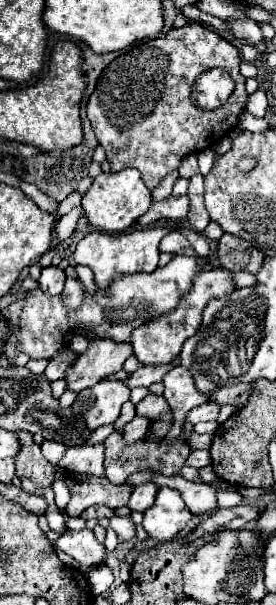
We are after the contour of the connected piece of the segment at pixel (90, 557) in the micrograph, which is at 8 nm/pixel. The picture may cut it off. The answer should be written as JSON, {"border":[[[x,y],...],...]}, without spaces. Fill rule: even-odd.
{"border":[[[67,529],[57,541],[53,541],[51,547],[53,553],[65,551],[67,555],[71,555],[79,563],[81,573],[89,573],[89,569],[99,565],[105,555],[105,547],[95,539],[91,529],[83,529],[83,531]]]}

